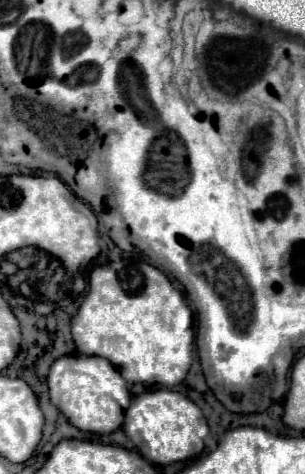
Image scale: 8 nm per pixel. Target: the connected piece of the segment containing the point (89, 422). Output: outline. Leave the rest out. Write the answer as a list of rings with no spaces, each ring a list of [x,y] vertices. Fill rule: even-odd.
[[[84,354],[58,358],[48,374],[50,402],[80,430],[110,434],[122,426],[132,394],[120,372],[108,360]]]

